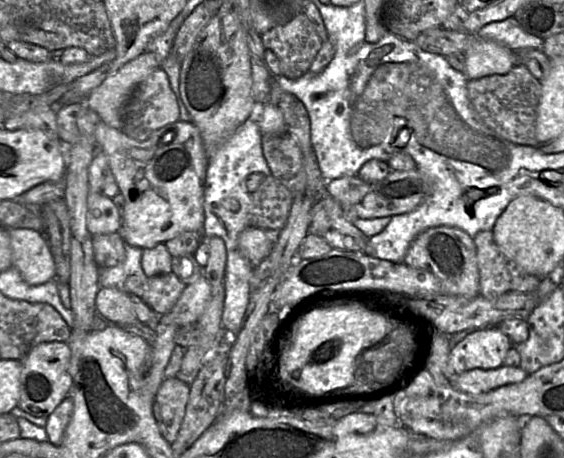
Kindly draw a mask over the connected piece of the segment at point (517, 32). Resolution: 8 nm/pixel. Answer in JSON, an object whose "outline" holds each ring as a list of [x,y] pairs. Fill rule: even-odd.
{"outline":[[[513,16],[501,21],[488,23],[476,35],[480,39],[493,40],[503,44],[513,51],[528,49],[542,50],[544,43],[544,39],[523,30]]]}

